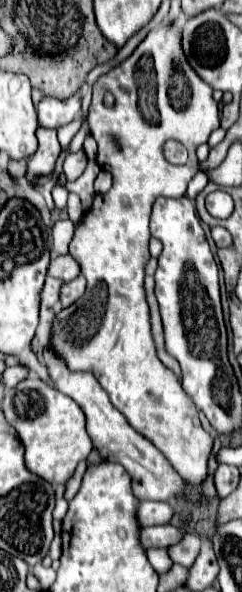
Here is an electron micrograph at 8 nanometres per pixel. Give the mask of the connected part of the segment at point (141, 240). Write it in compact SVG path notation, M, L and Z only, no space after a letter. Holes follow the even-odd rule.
M161 25L159 29L153 29L153 31L139 43L139 47L137 47L123 63L119 63L115 69L111 69L107 75L103 75L103 77L93 85L93 101L91 101L91 107L89 107L89 129L91 129L91 135L95 137L95 141L97 141L97 145L99 145L99 157L97 157L99 167L105 169L105 171L109 171L109 173L113 175L113 187L111 187L105 195L101 195L101 205L99 205L99 195L95 197L93 211L85 213L85 215L81 217L77 229L75 229L75 237L73 237L73 241L71 241L71 245L69 245L69 253L71 253L73 259L79 263L81 275L87 279L87 289L85 289L85 293L83 293L71 307L65 307L65 309L61 309L61 311L55 315L55 319L53 319L53 323L51 323L51 351L55 351L55 355L61 355L61 359L67 363L67 367L69 367L71 371L91 371L91 373L97 377L99 385L107 391L111 403L125 415L125 419L129 421L129 425L131 425L135 431L139 431L143 437L147 437L147 439L167 457L167 461L173 465L173 469L175 469L187 483L201 483L201 481L205 479L205 475L207 475L207 459L209 459L211 449L213 449L213 439L211 439L211 435L203 429L201 419L199 419L199 411L197 411L197 407L193 405L193 401L185 395L185 391L183 391L181 383L177 381L175 373L169 371L169 369L157 359L157 355L155 355L155 345L153 345L153 339L151 339L151 325L149 325L149 307L147 307L145 291L143 291L145 263L149 261L149 249L147 249L147 247L149 247L149 237L151 237L151 235L149 235L149 215L151 215L151 207L153 207L155 199L161 197L161 195L163 195L163 197L183 197L183 195L185 195L187 183L189 183L191 177L199 171L195 149L197 149L201 143L207 143L211 131L215 131L215 129L219 127L219 109L217 109L215 99L211 97L213 89L211 89L203 79L199 79L199 75L193 73L193 69L189 67L189 63L187 63L187 59L185 59L185 53L183 53L183 49L179 47L179 45L181 45L179 33L181 33L179 27L167 27L167 25ZM105 91L111 91L111 93L115 95L115 107L105 107L105 105L103 105L103 93L105 93ZM141 91L147 91L147 105L141 103L141 95L139 95ZM111 139L119 139L119 145L115 145ZM167 139L175 139L175 141L179 141L181 145L187 147L187 151L189 151L189 161L187 161L185 165L171 165L171 163L163 157L163 143L165 143Z

